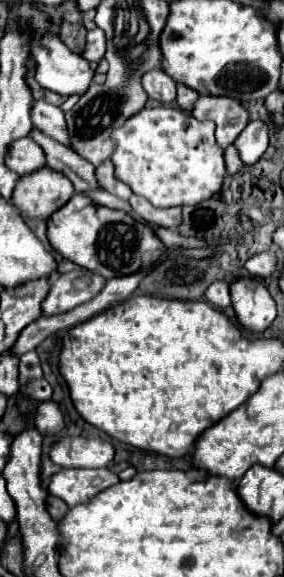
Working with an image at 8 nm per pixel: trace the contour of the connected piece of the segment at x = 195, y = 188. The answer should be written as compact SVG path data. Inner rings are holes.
M148 107L132 115L116 133L116 151L112 161L116 165L116 177L132 187L136 195L146 197L154 207L176 207L176 205L196 205L216 195L222 189L226 177L224 149L216 145L212 121L196 121L190 113L172 107Z

